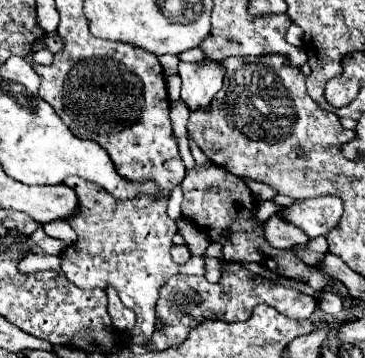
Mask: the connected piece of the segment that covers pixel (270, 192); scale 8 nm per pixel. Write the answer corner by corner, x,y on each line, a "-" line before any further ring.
246,178
243,179
258,200
268,201
278,194
275,189
269,187
269,185
265,185
265,183
256,182

